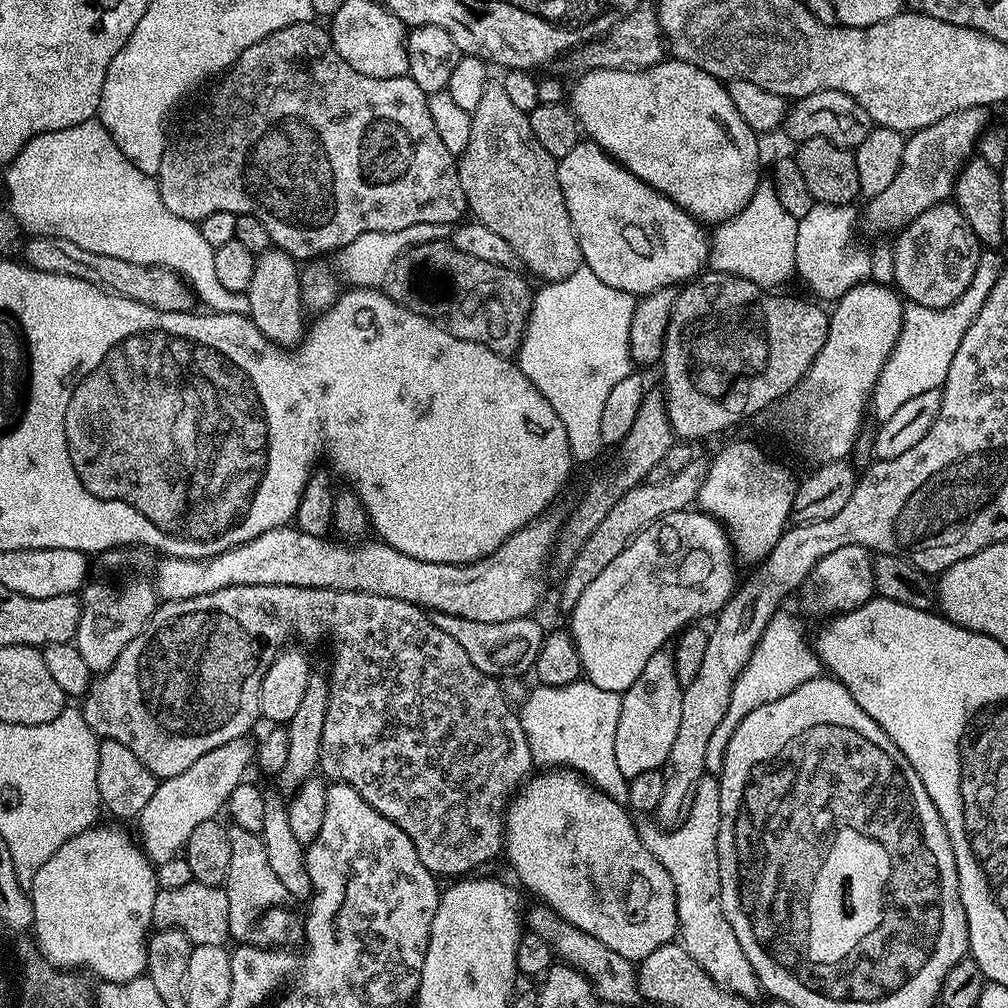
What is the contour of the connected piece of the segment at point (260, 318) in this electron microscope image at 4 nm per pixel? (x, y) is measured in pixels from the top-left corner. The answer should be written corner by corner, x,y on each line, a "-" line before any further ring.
275,246
259,253
254,266
254,278
250,278
246,295
250,302
247,315
271,344
291,350
300,343
306,331
306,320
304,324
305,313
300,303
300,268
290,254

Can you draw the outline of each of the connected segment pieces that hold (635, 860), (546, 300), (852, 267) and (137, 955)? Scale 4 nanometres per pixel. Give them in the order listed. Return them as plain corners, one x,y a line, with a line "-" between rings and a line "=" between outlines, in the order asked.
544,770
540,773
542,773
541,776
539,774
533,775
521,787
520,791
509,800
504,814
504,846
502,852
505,857
508,855
508,860
512,863
517,878
537,896
537,901
547,904
552,911
557,912
563,920
570,922
578,930
598,938
598,942
602,942
602,946
610,946
610,950
614,950
614,954
622,954
622,958
639,962
646,958
646,954
654,954
654,950
658,950
658,946
673,943
677,939
680,927
674,882
670,878
670,874
666,874
662,862
658,862
658,858
654,858
654,854
650,854
650,850
642,842
637,825
635,823
632,825
631,818
633,819
633,817
629,814
625,805
612,800
606,793
600,792
578,772
=
583,266
570,278
540,287
544,288
537,287
532,297
518,363
562,420
573,453
592,452
598,448
598,429
610,390
634,371
628,335
637,297
606,286
598,274
=
814,202
809,213
796,223
795,273
801,276
819,301
835,303
872,275
871,253
854,242
854,220
858,218
857,209
856,212
854,209
853,205
=
93,826
87,828
82,834
78,834
74,838
67,840
60,849
51,856
46,862
46,866
42,866
42,870
38,870
38,874
34,874
30,885
30,899
32,901
32,926
31,931
36,932
36,944
39,955
44,959
51,961
54,966
62,970
87,970
91,975
110,982
118,982
124,984
128,980
133,980
139,976
145,975
148,966
148,937
150,929
153,927
152,911
154,910
154,898
158,891
156,887
156,869
150,863
147,856
144,855
140,846
120,828
100,828
101,826

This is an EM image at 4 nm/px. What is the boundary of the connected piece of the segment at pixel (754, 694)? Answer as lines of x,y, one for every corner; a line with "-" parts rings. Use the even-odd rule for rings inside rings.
777,614
766,626
766,630
762,634
758,646
754,646
754,650
750,654
746,666
738,674
732,686
730,706
726,710
722,722
718,722
718,726
714,726
714,734
710,734
710,742
706,742
704,766
709,773
718,774
722,770
722,762
726,758
726,746
730,746
730,738
734,734
734,730
738,730
738,722
742,722
742,718
746,718
746,714
750,714
750,710
758,710
758,706
766,706
766,702
778,702
778,698
790,694
790,690
798,690
798,686
802,686
802,682
810,682
821,675
822,665
820,658
816,654
815,647
810,643
809,637
807,640
800,633
799,626
790,617
784,615

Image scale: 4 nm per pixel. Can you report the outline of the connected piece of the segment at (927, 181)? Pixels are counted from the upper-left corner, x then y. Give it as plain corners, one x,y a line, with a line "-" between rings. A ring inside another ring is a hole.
967,108
911,133
905,139
902,150
902,166
898,170
898,175
894,177
894,182
890,182
890,186
886,186
886,190
882,190
882,194
871,197
865,203
868,205
865,206
864,212
862,208
862,222
864,218
865,226
872,232
888,232
892,227
898,230
918,214
935,208
937,204
945,203
953,195
956,177
960,175
960,169
973,159
974,149
977,147
981,134
985,128
989,127
988,114
982,108

